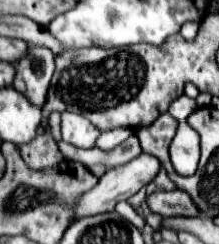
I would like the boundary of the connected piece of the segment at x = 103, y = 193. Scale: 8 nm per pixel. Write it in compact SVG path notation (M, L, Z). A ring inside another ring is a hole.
M145 153L121 167L107 169L107 173L97 181L93 189L77 197L73 207L73 219L113 211L117 201L129 199L141 187L149 185L159 169L159 161Z

